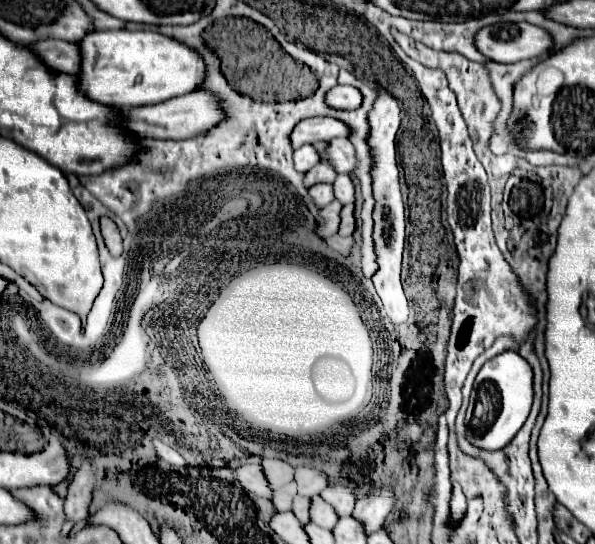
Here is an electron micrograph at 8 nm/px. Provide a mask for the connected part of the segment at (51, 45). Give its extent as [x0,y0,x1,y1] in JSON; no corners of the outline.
[27,39,79,73]

